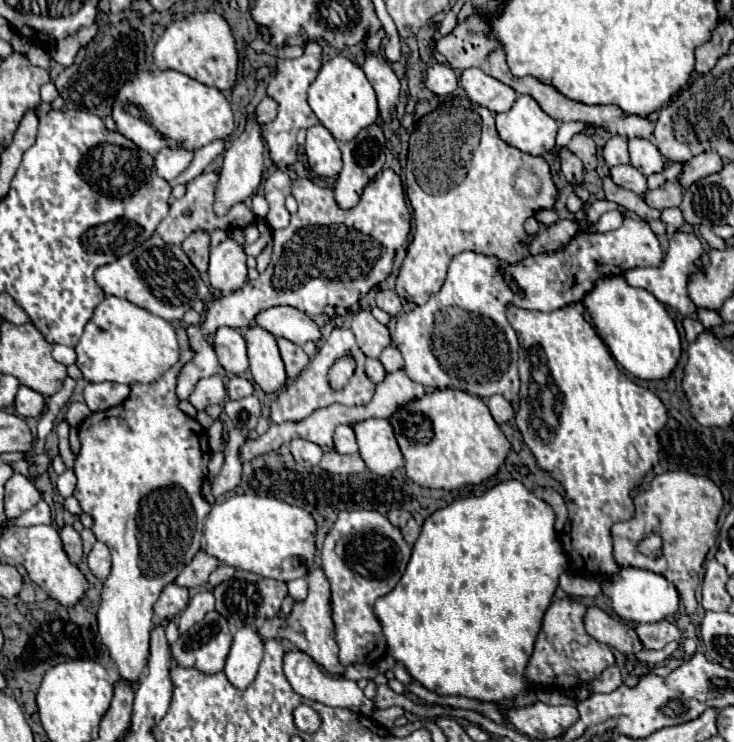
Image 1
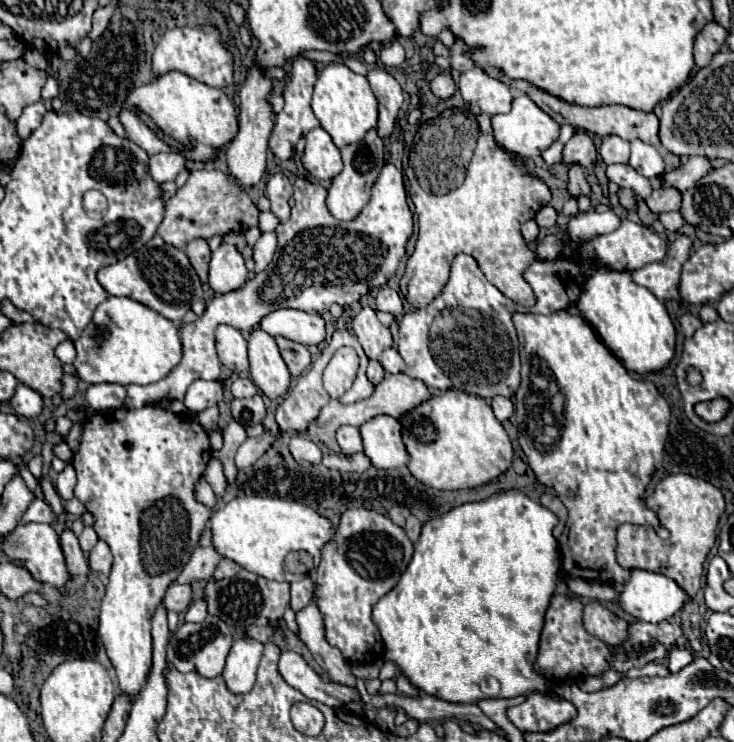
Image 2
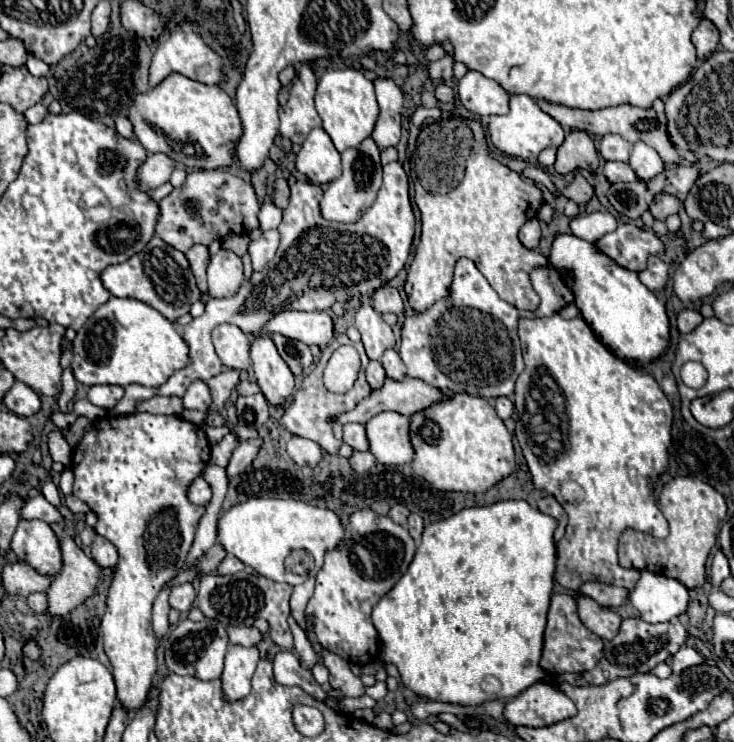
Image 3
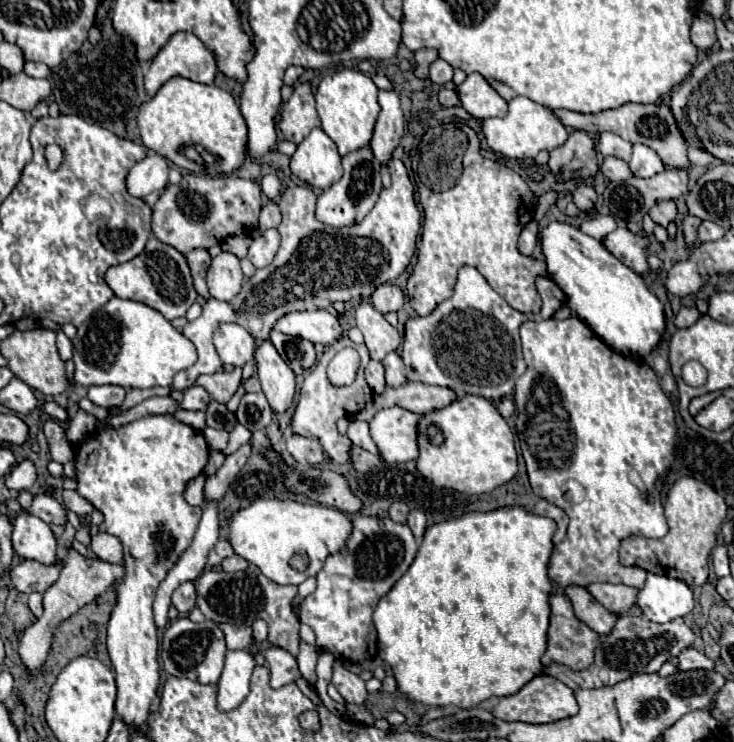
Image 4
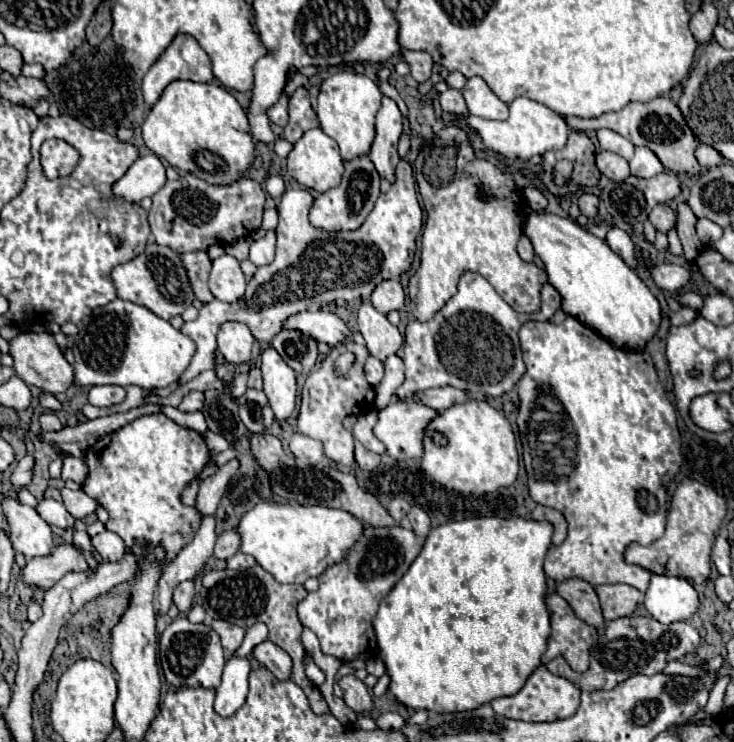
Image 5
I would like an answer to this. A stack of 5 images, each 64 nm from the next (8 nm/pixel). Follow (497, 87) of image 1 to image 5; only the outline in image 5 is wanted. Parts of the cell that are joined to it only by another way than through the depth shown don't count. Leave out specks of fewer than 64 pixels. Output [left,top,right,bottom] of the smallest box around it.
[462,76,508,120]

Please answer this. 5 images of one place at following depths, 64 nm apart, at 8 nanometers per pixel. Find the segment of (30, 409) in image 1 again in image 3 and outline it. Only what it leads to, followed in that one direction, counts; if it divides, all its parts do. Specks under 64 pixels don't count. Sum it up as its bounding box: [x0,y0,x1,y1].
[2,382,40,416]

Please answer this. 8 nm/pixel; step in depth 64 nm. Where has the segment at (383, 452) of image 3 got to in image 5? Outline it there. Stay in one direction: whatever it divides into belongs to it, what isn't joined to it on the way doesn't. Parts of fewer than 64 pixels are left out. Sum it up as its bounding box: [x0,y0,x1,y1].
[374,400,440,460]

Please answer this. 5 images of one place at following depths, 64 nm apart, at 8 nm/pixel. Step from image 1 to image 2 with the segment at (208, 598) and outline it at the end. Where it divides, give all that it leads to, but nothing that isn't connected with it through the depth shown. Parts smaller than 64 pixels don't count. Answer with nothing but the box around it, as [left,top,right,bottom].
[186,598,206,622]

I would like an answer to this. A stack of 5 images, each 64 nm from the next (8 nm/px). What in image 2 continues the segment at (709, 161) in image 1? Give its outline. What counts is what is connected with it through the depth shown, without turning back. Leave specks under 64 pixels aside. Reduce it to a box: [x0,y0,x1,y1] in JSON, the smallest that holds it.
[660,156,712,192]

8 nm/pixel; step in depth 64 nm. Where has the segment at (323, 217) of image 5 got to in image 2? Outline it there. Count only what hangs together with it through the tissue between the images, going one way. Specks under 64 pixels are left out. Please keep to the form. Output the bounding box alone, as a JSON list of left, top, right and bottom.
[326,130,384,220]

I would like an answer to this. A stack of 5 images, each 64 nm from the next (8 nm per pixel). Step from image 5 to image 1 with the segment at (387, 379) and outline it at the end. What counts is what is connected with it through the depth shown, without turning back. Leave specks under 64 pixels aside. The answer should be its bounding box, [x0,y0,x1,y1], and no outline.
[380,346,404,372]

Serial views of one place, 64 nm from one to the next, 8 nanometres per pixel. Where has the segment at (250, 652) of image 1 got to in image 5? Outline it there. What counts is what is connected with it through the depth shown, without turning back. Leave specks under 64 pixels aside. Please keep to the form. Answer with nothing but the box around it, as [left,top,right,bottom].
[214,658,250,718]

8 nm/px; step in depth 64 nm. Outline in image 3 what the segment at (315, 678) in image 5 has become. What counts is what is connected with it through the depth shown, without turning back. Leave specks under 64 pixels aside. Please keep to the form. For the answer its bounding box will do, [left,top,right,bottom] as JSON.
[288,616,320,670]

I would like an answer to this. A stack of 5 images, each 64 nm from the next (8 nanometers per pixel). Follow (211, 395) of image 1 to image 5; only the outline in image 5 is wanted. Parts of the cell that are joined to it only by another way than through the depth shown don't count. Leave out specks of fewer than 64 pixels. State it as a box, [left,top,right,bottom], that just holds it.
[178,392,204,412]

